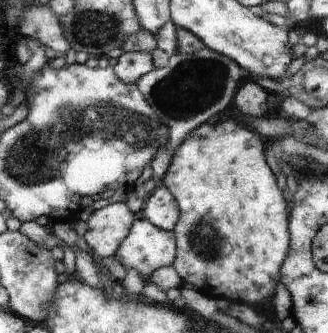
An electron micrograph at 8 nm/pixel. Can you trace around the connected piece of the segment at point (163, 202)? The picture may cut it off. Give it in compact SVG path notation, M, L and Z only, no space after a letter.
M161 184L146 198L142 207L144 218L166 231L173 231L179 220L179 209L174 196Z

